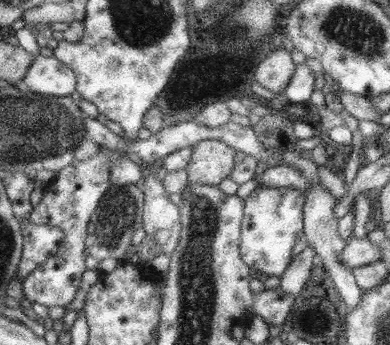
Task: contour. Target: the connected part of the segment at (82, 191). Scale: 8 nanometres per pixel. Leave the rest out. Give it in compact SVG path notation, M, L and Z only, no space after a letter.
M102 147L101 152L88 160L73 159L70 164L55 173L54 178L42 186L40 201L31 208L28 221L32 224L48 224L58 227L63 234L63 241L57 251L36 266L21 280L21 290L30 302L38 302L42 306L66 307L76 294L78 282L84 267L85 238L88 222L96 210L96 205L106 189L110 186L108 163L116 157L126 156L121 150L110 150Z

